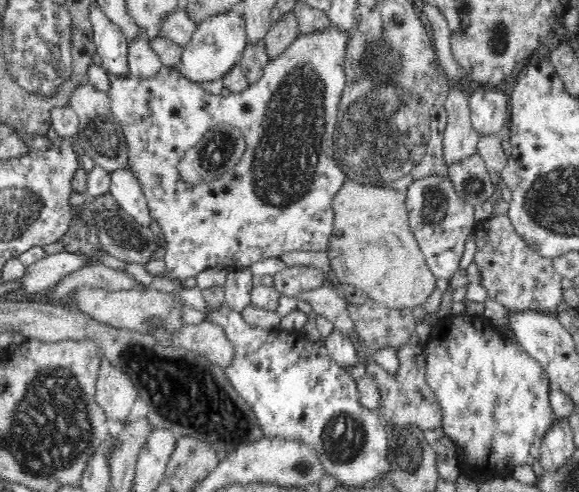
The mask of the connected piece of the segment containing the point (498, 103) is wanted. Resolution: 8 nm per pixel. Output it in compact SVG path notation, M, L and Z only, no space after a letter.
M475 87L470 97L473 129L481 135L495 135L507 123L507 96L494 87Z

